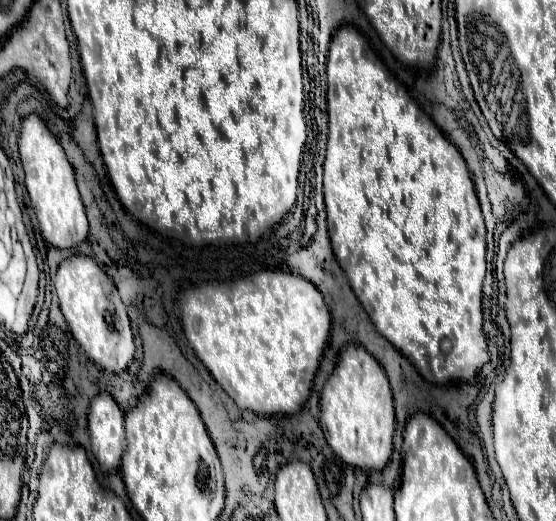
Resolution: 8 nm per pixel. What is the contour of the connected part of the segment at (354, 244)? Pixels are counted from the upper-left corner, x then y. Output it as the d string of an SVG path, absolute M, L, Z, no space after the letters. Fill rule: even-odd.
M349 26L337 30L331 40L329 56L327 56L327 110L329 110L329 140L327 154L323 164L323 188L325 188L325 206L327 206L327 224L329 236L333 242L333 252L337 256L339 266L345 270L353 292L363 304L365 312L373 320L377 332L385 336L405 358L409 358L421 376L433 384L449 382L449 380L467 380L473 382L481 366L489 360L487 344L483 336L483 310L481 310L481 286L485 280L485 224L481 216L481 208L475 194L475 184L471 180L469 168L461 156L461 152L451 144L445 134L437 128L437 124L413 102L407 88L389 72L389 68L381 62L373 48L367 48L367 40ZM443 340L451 340L451 350L443 352Z

